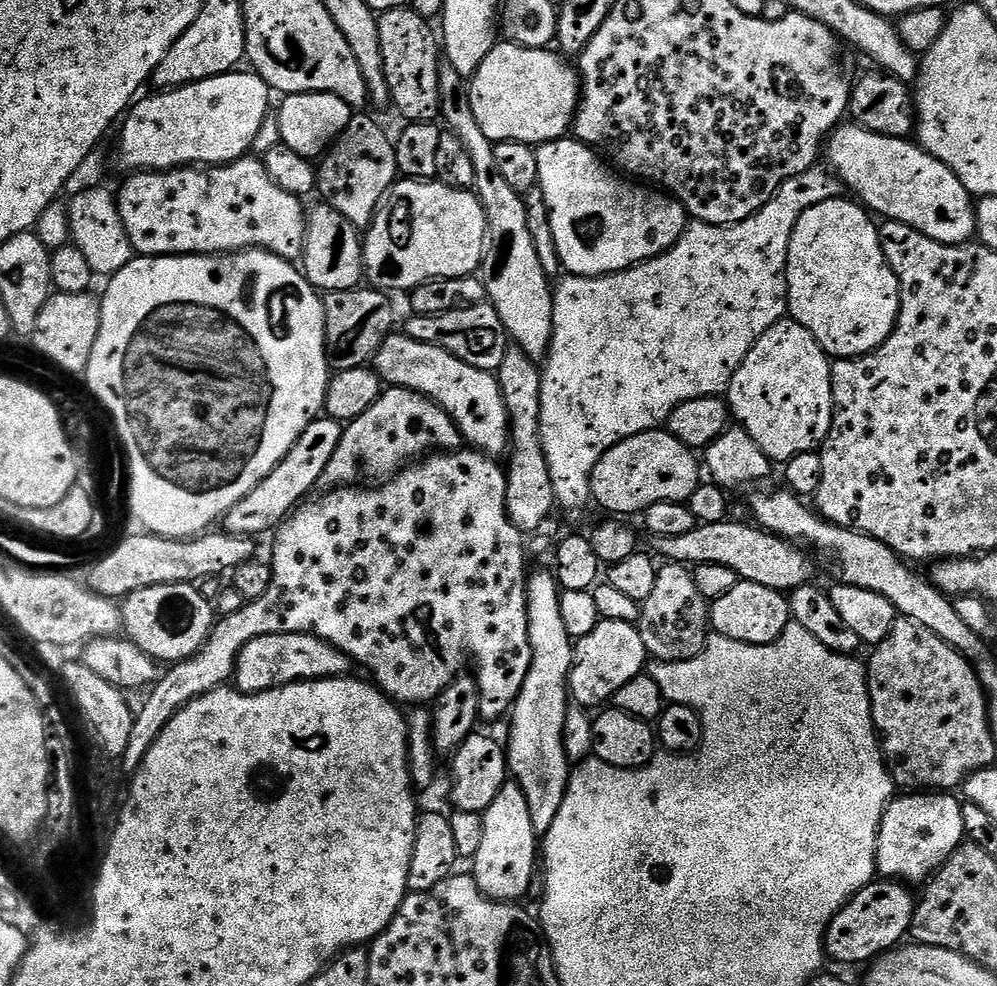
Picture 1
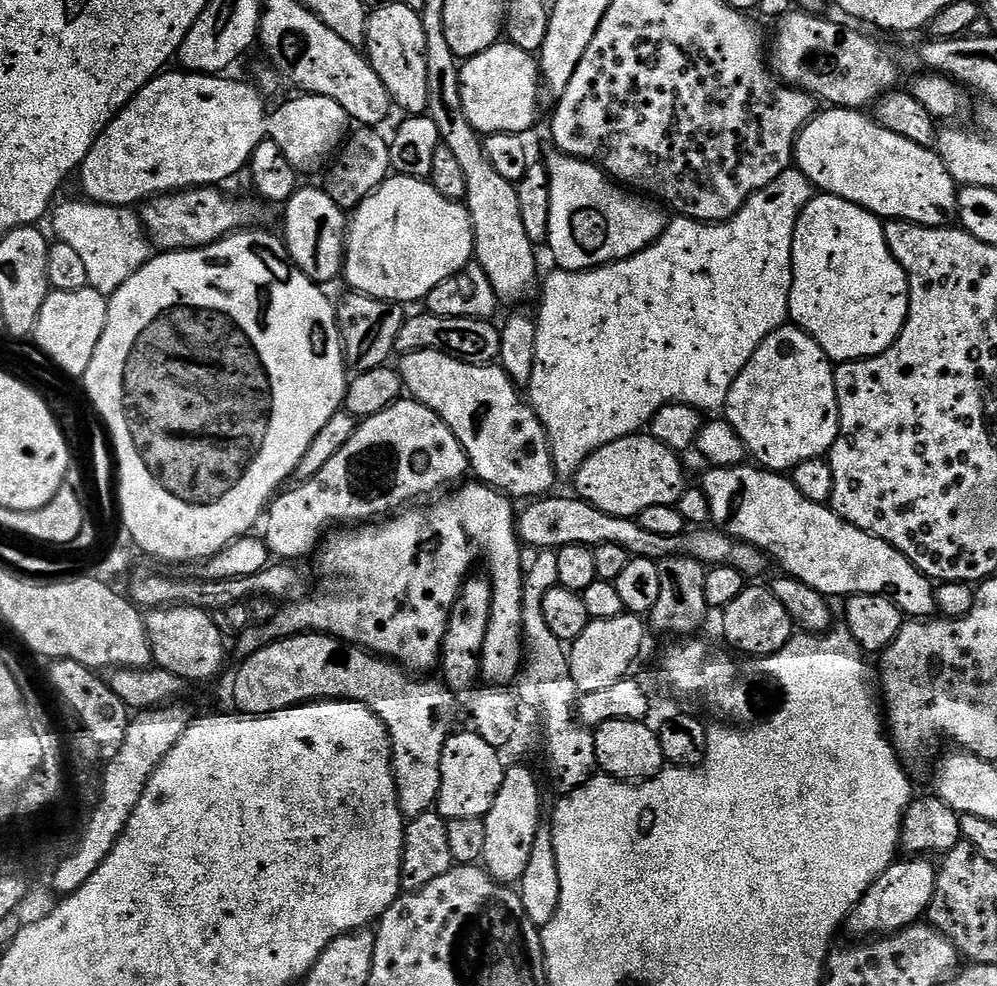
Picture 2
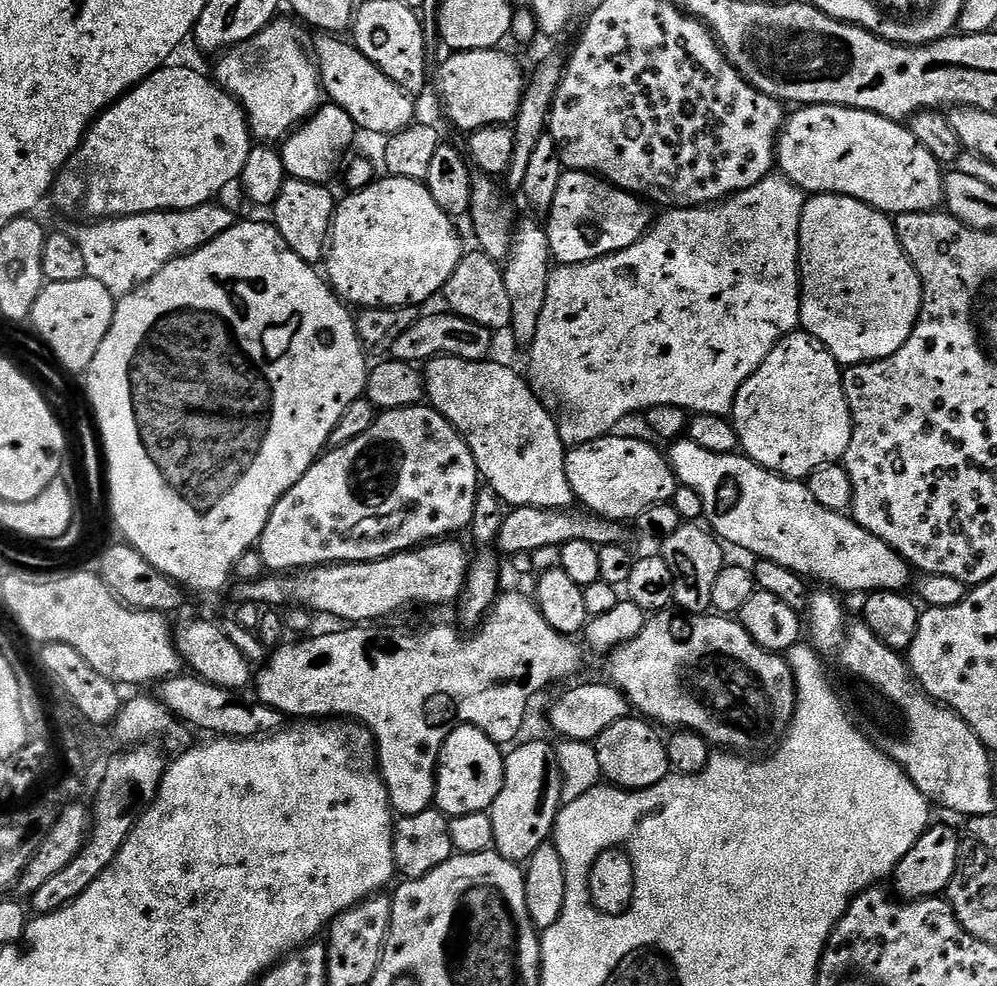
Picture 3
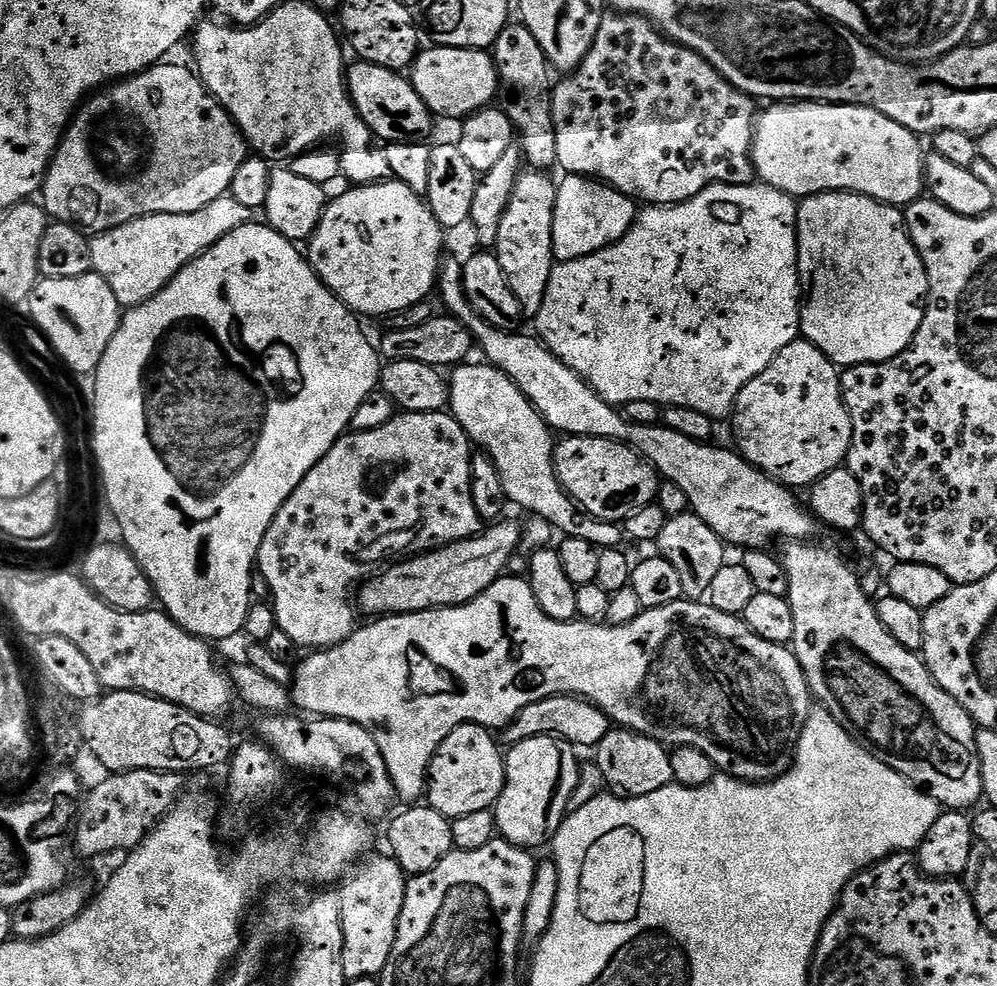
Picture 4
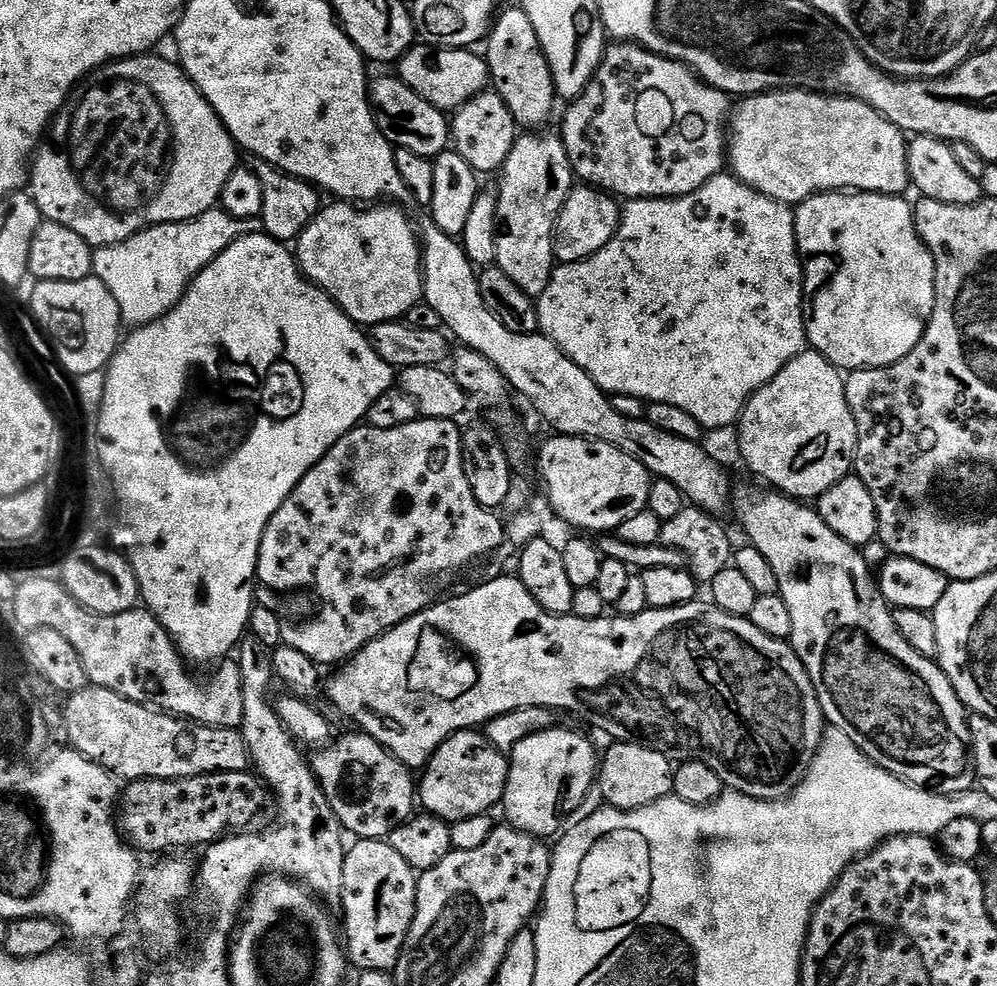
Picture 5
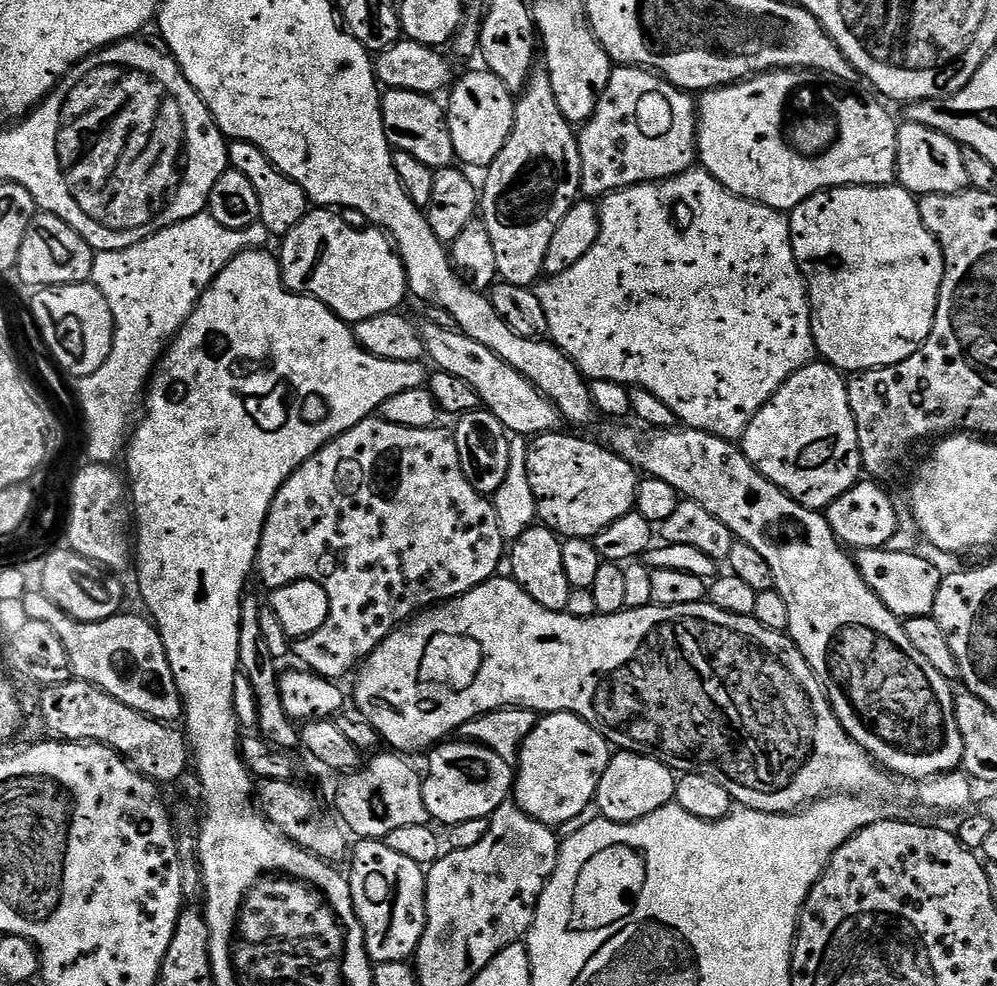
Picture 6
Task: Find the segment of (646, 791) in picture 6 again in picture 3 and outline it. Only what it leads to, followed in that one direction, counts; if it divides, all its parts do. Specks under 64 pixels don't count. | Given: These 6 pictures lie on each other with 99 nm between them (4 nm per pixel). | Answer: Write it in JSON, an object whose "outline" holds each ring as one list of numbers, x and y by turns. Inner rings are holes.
{"outline":[[629,718,614,722,595,740,603,779,609,785,637,792,643,788,662,782,670,774,668,766,668,746,665,737,655,732,649,721,643,718],[636,719,636,720,635,720],[653,728,653,729,652,729]]}

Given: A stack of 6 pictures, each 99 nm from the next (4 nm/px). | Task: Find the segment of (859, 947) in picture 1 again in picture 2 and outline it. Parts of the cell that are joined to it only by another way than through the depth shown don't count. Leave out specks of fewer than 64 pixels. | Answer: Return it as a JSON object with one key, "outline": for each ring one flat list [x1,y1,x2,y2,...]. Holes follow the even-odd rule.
{"outline":[[906,858,910,860,897,859,880,875,866,890,866,894,856,905,846,921,846,928,853,932,856,938,879,938,885,934,901,932,917,923,927,913,930,902,934,898,936,889,936,873,938,871,935,863,931,864,928,858]]}

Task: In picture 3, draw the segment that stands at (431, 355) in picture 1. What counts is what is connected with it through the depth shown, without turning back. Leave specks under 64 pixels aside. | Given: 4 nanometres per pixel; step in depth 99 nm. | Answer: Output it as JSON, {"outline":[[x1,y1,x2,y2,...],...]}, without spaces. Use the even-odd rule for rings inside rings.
{"outline":[[438,356,435,360,427,361,422,372,427,403,455,426,474,454,476,469,483,483,505,505,512,508,571,509,574,497,564,469,566,445,560,437,557,417,544,409,545,401,537,395,525,377,523,380,514,369,504,364,491,364,490,361,488,358,464,360,461,356]]}

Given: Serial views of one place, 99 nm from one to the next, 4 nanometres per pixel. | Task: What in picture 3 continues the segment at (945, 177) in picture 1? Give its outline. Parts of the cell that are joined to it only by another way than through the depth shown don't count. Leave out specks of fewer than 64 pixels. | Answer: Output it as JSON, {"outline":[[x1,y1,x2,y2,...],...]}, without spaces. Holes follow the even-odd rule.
{"outline":[[813,104,801,107,799,110,787,117,786,123,780,133,780,138,776,146,776,159,778,168,783,175,787,176,801,192,805,194,835,194,837,196,849,196,855,200,860,200,863,204,869,204,872,208,877,208,879,212,885,214,899,214,901,212,930,212,939,209,944,204,944,178,942,165,936,161,934,154,914,138,911,127,895,120,888,120,884,116,879,116,873,112,863,112,857,108,843,108,837,104]]}

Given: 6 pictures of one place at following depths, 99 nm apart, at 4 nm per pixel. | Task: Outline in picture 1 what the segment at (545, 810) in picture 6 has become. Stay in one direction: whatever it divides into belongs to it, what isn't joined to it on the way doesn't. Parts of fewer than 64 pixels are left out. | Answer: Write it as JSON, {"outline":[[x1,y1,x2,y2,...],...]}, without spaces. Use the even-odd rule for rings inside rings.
{"outline":[[505,782,502,790,498,790,498,798,490,802,482,815,482,847,474,858,476,885,492,900,523,901,523,896,532,888,532,875,538,872,538,833,534,830,534,822,530,822,530,806,526,806,526,794,522,794,515,782]]}

